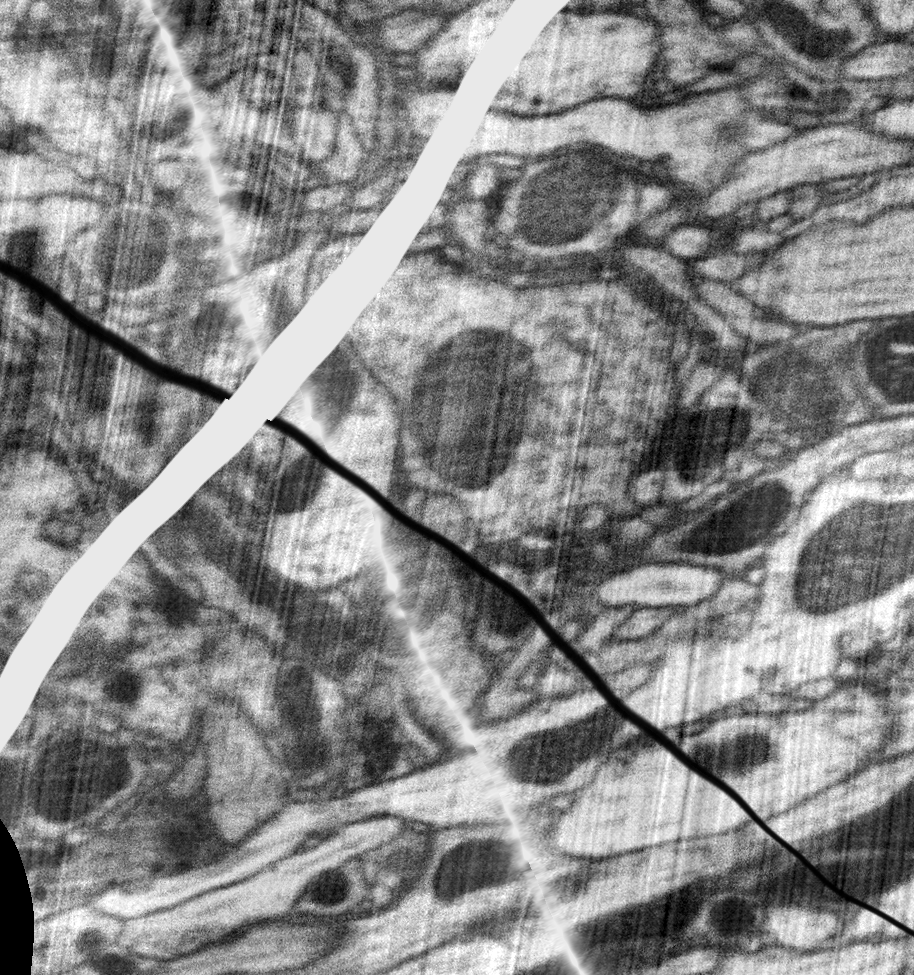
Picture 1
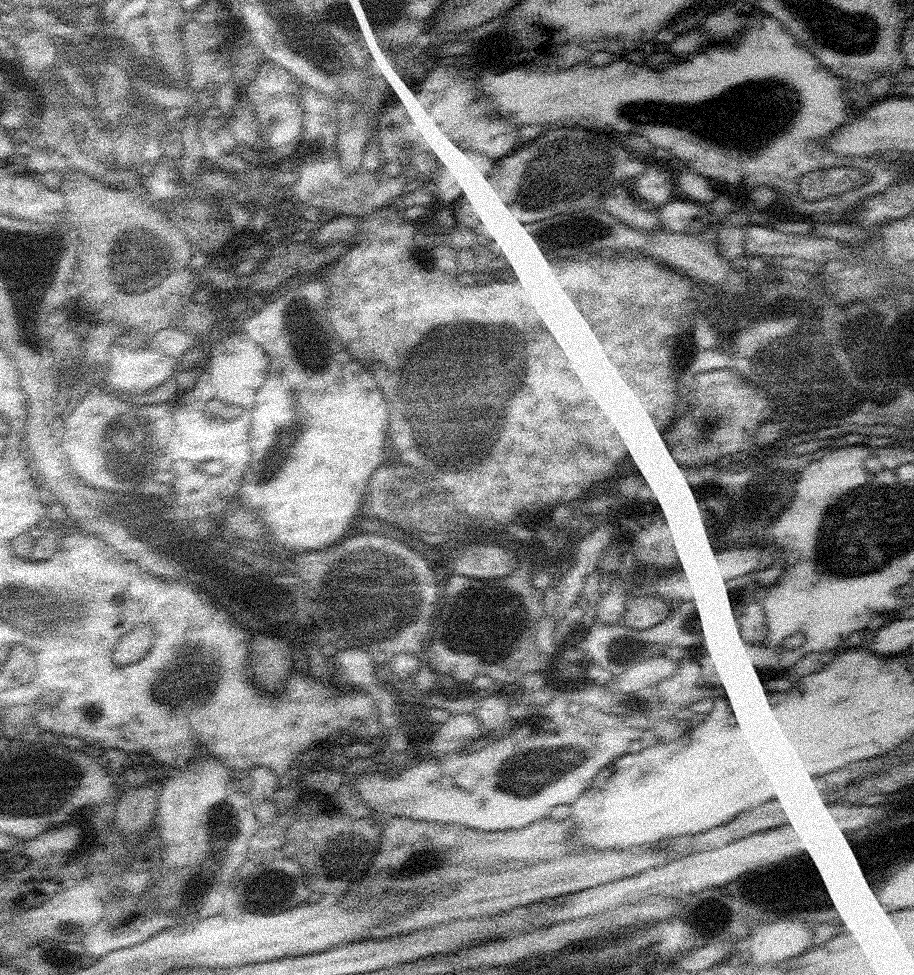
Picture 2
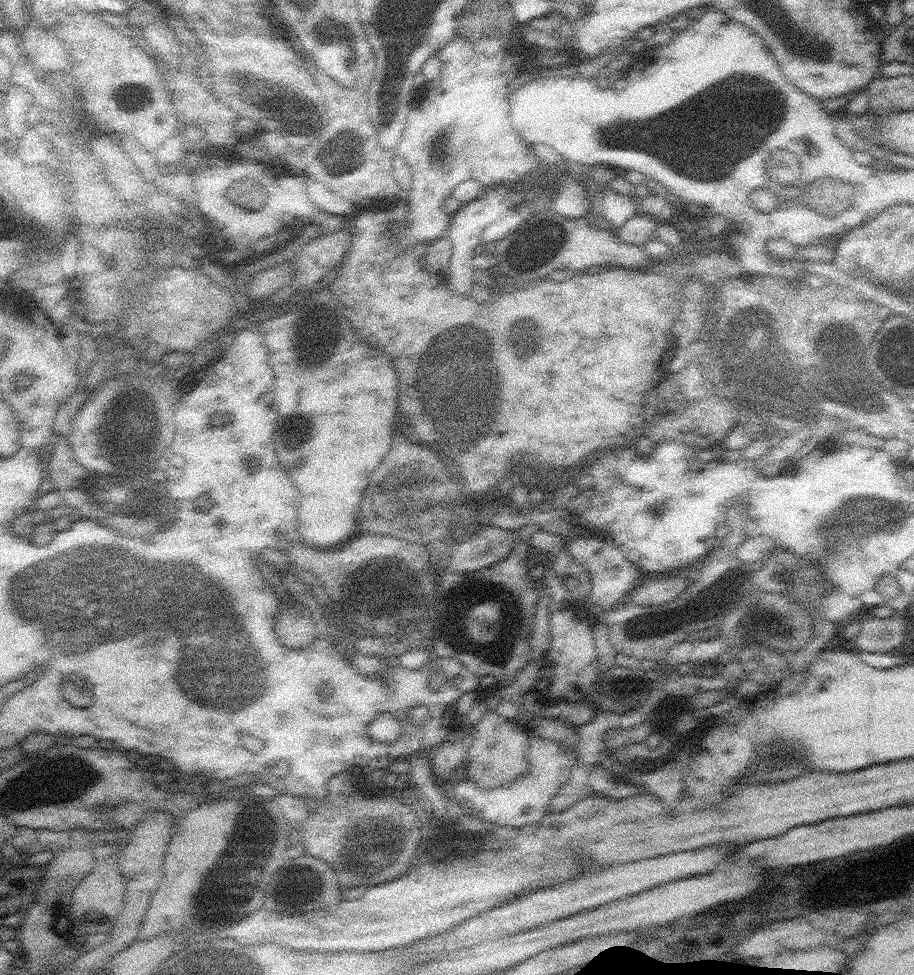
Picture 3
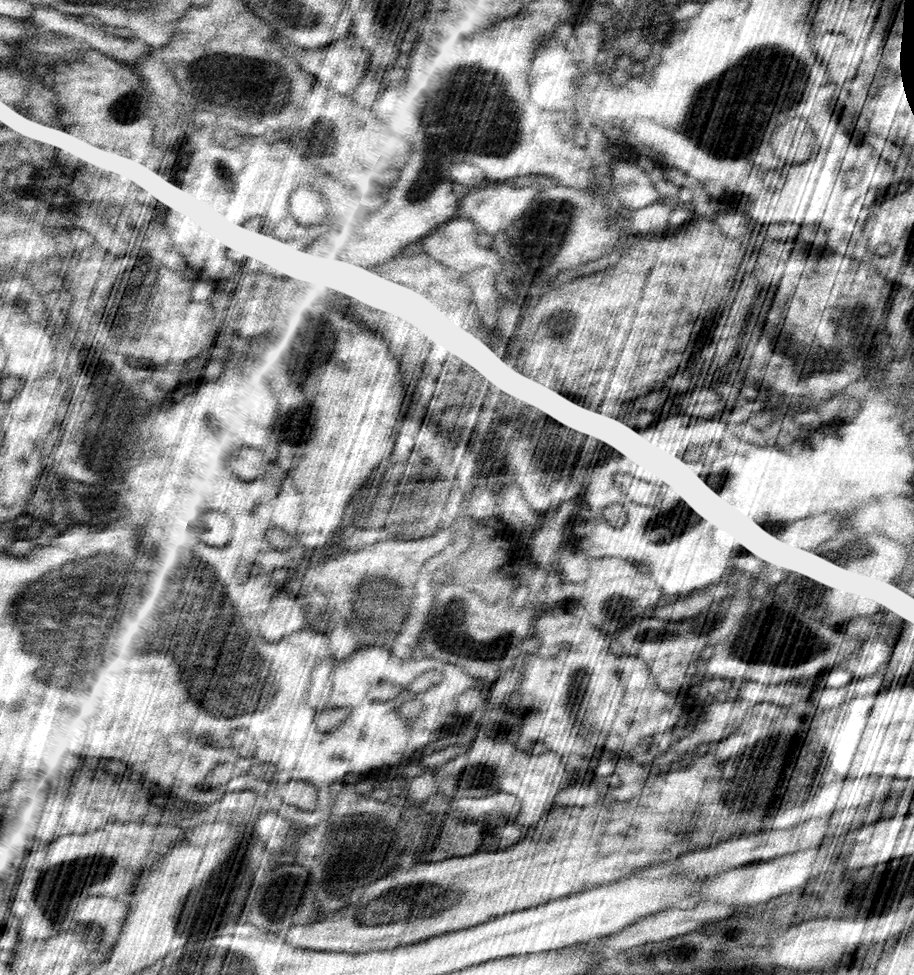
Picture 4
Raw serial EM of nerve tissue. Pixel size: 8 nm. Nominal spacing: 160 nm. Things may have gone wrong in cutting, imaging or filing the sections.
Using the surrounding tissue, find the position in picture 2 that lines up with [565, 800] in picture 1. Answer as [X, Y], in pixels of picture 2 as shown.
[547, 814]

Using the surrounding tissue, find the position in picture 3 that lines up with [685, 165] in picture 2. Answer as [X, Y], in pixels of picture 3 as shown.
[651, 177]

